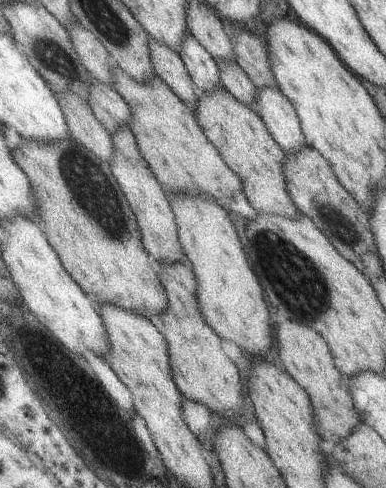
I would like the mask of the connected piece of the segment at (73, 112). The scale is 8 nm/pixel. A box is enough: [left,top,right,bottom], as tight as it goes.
[56,92,113,165]

